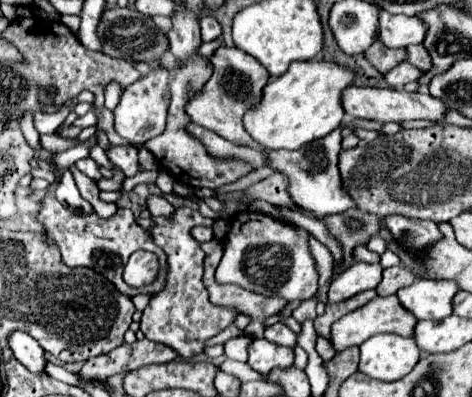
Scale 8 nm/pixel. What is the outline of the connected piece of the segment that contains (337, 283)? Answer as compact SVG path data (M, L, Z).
M355 262L339 278L333 278L331 288L327 292L329 302L343 302L359 292L373 290L381 282L381 264L365 264Z

